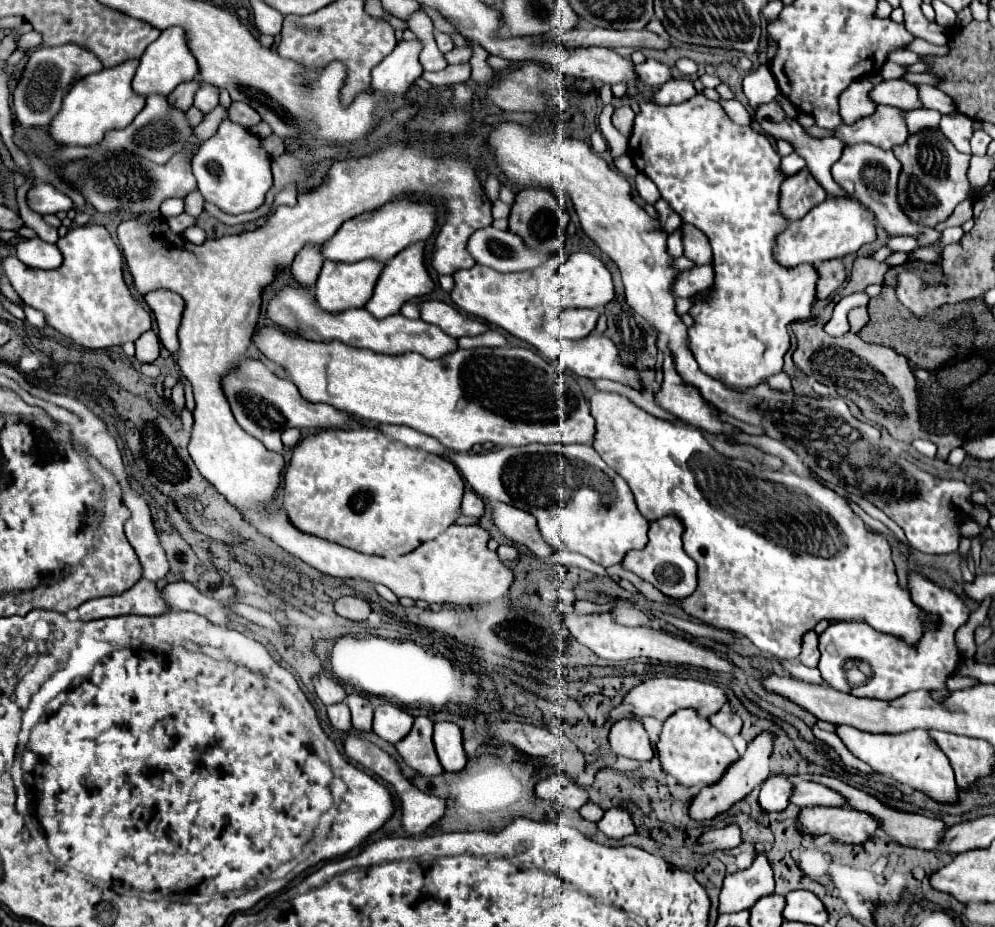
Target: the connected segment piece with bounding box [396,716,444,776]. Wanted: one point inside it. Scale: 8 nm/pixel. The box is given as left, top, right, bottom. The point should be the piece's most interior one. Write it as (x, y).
(417, 749)

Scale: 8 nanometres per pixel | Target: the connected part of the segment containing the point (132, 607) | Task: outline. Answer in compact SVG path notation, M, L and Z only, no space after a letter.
M142 578L136 586L128 592L118 596L94 598L84 602L78 608L80 620L98 620L110 616L124 616L124 614L142 614L142 616L158 616L168 612L164 598L154 582Z

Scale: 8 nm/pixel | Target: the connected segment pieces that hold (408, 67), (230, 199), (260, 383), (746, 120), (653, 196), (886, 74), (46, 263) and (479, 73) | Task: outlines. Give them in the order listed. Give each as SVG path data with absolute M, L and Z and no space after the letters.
M418 38L410 42L398 42L392 54L388 54L372 72L372 90L384 96L404 96L408 86L422 74L418 60L422 42Z
M228 118L222 120L218 132L200 146L192 160L192 170L204 200L234 216L260 208L266 192L272 188L270 158L262 148L260 138Z
M242 360L242 364L222 380L226 398L230 400L230 408L236 416L236 422L254 438L258 438L266 448L274 452L282 452L280 434L286 428L306 428L306 430L320 430L320 428L342 428L354 420L352 414L342 412L330 404L314 404L300 396L296 384L288 378L278 378L272 370L268 370L260 360Z
M721 97L719 103L732 121L745 125L752 123L752 114L738 100L725 100Z
M638 172L638 176L636 176L636 190L648 204L654 204L660 198L656 184L644 172Z
M886 62L884 68L882 68L882 78L884 80L902 78L906 72L908 72L908 66L902 66L902 64L896 64L896 62Z
M32 238L32 240L22 240L16 246L16 254L18 258L30 266L30 268L60 268L62 266L62 252L58 250L56 244L48 244L40 238Z
M472 42L470 46L472 46L472 58L470 58L470 64L472 64L472 80L478 82L478 84L490 84L494 80L496 72L486 64L488 52L480 44L476 44L476 42Z

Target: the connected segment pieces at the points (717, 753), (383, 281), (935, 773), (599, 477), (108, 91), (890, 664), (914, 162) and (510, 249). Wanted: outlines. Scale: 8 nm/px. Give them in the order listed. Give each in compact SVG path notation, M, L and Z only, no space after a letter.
M694 708L678 710L670 718L666 718L656 746L662 770L688 788L698 784L712 784L714 780L718 780L718 776L722 776L722 772L726 772L726 764L738 760L738 752L732 740L726 734L718 732L718 728L714 728L710 720L700 716Z
M416 242L386 262L378 278L378 284L374 288L374 296L366 304L366 310L372 312L376 318L386 318L390 314L398 314L402 304L406 304L408 300L430 294L432 290L434 290L434 280L430 278L424 264L424 242Z
M846 724L836 726L838 738L844 746L862 762L866 762L874 772L892 776L894 780L908 784L910 788L926 792L930 798L938 802L956 802L958 800L958 786L954 780L954 772L946 754L938 748L938 744L928 736L928 732L902 732L902 734L870 734L856 730Z
M528 444L522 448L500 448L492 452L492 464L456 464L472 490L494 502L514 504L534 514L542 538L558 552L580 552L596 564L608 568L622 562L628 550L644 548L648 542L648 520L638 512L628 484L618 476L590 444Z
M126 60L114 68L102 68L96 74L80 78L62 102L62 110L50 124L50 134L64 146L92 146L102 140L110 128L124 128L144 108L146 96L132 90L132 78L140 60Z
M916 572L910 574L910 592L914 592L914 600L918 600L922 608L930 608L930 612L942 612L942 628L922 638L918 652L910 652L902 640L894 640L894 636L882 636L880 632L874 632L856 620L834 622L820 634L822 656L818 670L822 672L826 684L854 696L870 696L880 700L894 700L906 692L920 688L932 690L934 696L946 696L946 678L954 674L960 658L954 634L968 620L970 612L954 592L932 584Z
M940 128L910 134L904 144L894 146L892 150L902 162L898 176L898 202L914 224L934 228L954 212L958 202L970 198L970 184L966 178L970 156L958 152Z
M486 226L472 234L468 240L468 252L478 264L498 272L534 270L548 258L530 252L530 248L526 248L518 236L494 226Z

